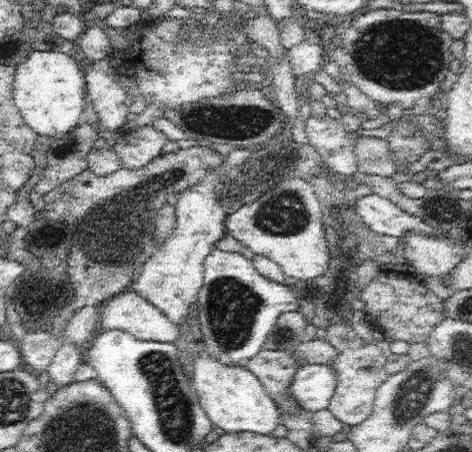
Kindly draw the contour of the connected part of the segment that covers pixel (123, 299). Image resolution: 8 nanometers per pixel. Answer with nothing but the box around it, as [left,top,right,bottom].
[101,288,179,342]

